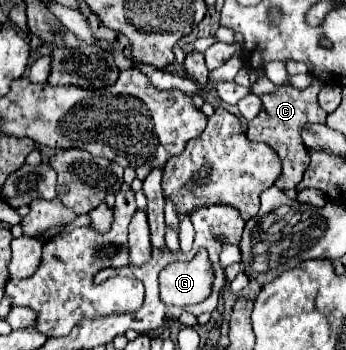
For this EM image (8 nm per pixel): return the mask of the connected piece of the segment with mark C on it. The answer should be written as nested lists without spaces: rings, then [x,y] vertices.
[[[313,78],[313,82],[305,90],[297,90],[293,86],[279,86],[275,92],[261,96],[263,110],[249,122],[247,138],[253,142],[269,144],[281,158],[283,170],[281,170],[281,176],[275,180],[275,186],[281,190],[295,188],[309,166],[309,154],[307,154],[307,148],[303,146],[299,132],[301,132],[301,126],[305,126],[307,122],[325,122],[327,112],[317,102],[317,94],[321,88],[323,88],[323,82],[319,78]]]

